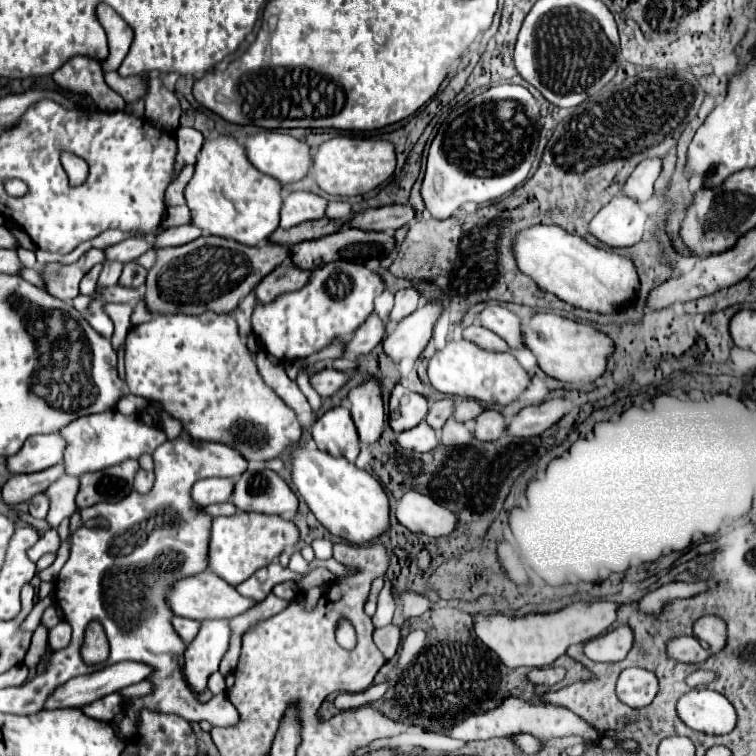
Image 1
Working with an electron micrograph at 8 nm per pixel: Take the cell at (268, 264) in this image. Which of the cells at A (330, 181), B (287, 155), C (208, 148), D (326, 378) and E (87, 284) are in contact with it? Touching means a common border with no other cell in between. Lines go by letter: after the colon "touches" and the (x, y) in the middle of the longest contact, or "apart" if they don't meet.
A: apart
B: apart
C: touches (235, 239)
D: apart
E: apart

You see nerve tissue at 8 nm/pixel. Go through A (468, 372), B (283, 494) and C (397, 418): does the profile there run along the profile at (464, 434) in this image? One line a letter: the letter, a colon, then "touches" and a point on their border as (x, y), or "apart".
A: apart
B: apart
C: apart

